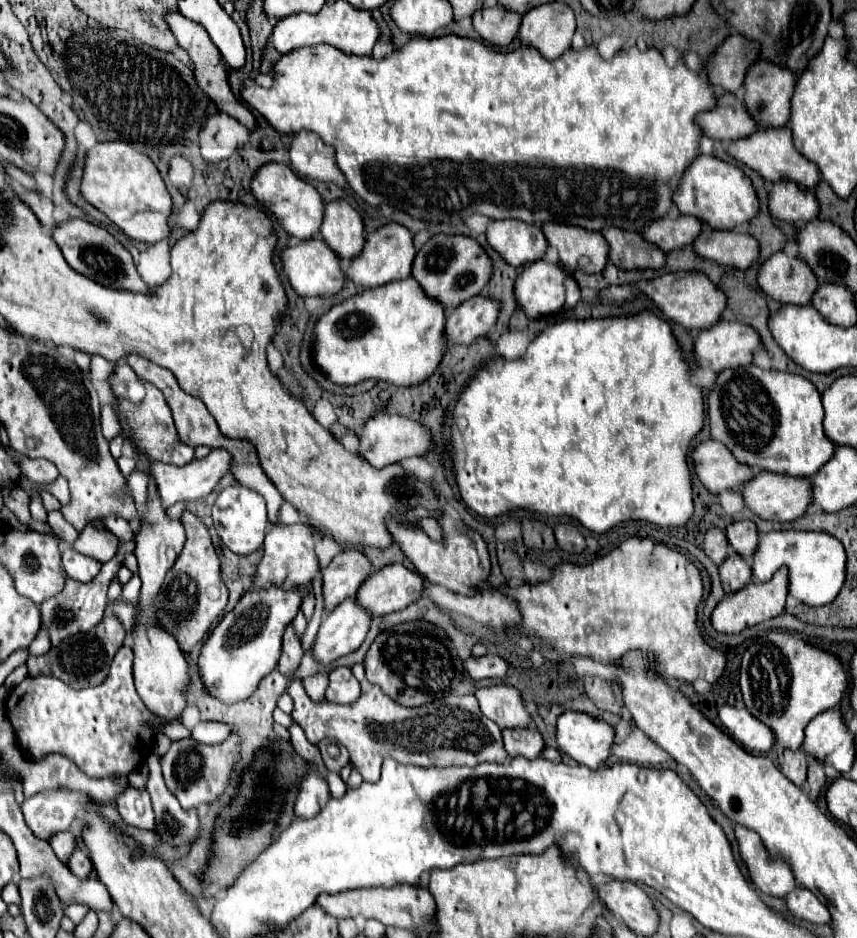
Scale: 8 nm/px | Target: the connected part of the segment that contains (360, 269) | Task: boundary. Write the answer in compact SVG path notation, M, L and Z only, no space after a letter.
M387 223L387 225L383 225L377 231L367 235L365 247L363 247L361 255L357 255L353 259L351 267L347 269L347 275L361 289L371 289L371 287L379 287L379 285L391 283L391 281L409 279L415 255L417 255L417 249L413 245L411 229L407 229L405 225L399 225L399 223Z

